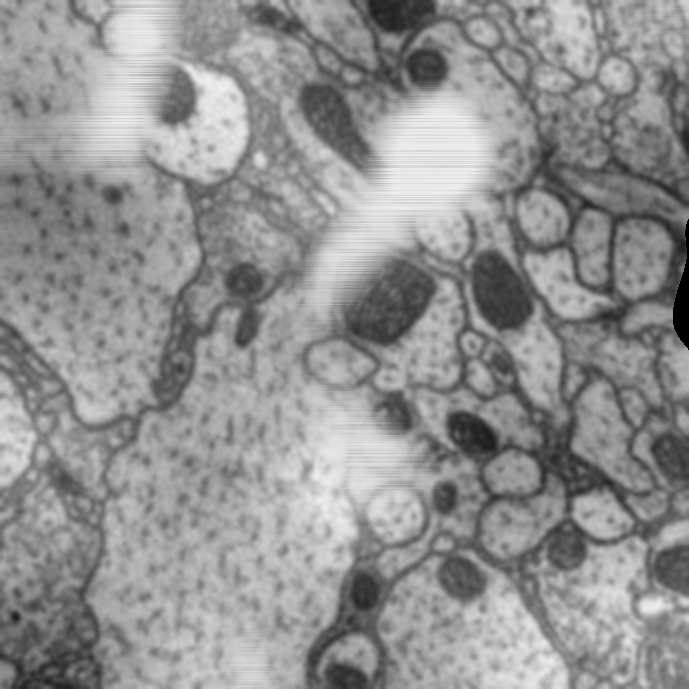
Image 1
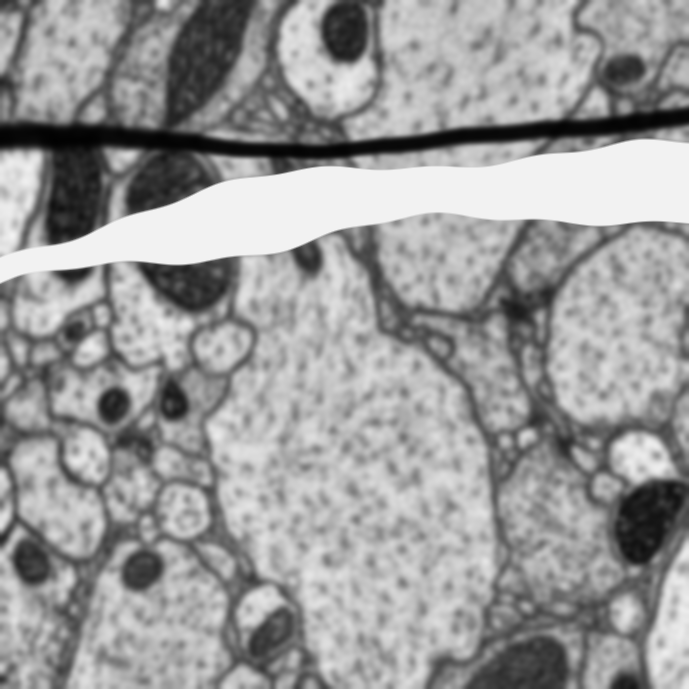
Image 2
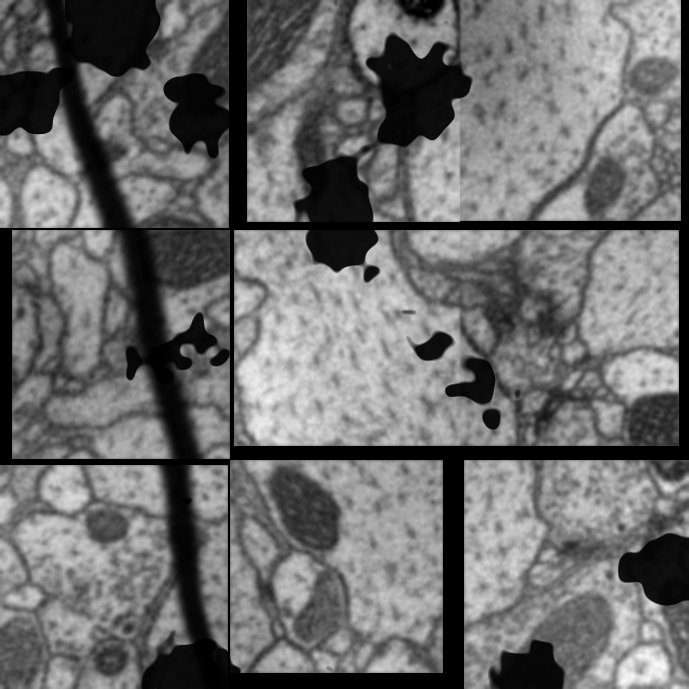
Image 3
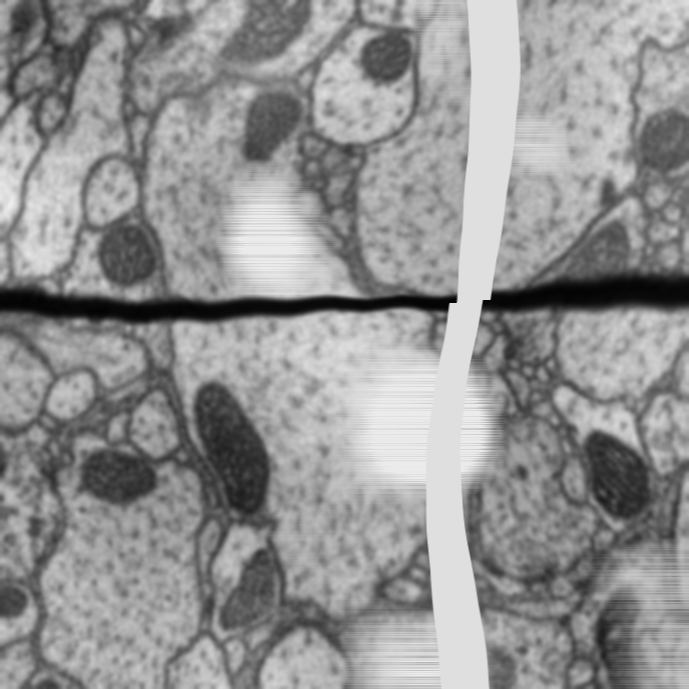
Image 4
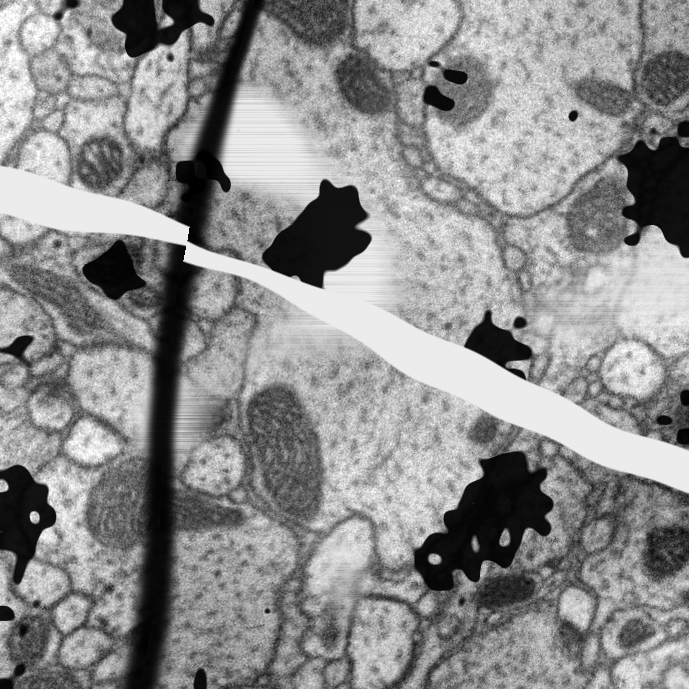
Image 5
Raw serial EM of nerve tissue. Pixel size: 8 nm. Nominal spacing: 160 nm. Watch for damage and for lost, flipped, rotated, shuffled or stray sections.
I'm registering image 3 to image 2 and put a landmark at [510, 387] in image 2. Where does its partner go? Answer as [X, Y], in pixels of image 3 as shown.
[531, 348]

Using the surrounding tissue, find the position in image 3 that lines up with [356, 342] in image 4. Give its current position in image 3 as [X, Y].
[433, 368]

